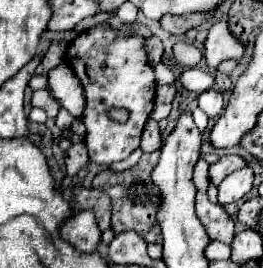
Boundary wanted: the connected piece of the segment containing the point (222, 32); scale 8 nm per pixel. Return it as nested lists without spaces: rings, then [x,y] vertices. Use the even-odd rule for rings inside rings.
[[[216,21],[210,29],[210,35],[204,43],[206,47],[206,59],[211,73],[216,73],[219,64],[225,60],[236,60],[238,62],[245,53],[245,48],[234,35],[230,35],[228,23]]]

